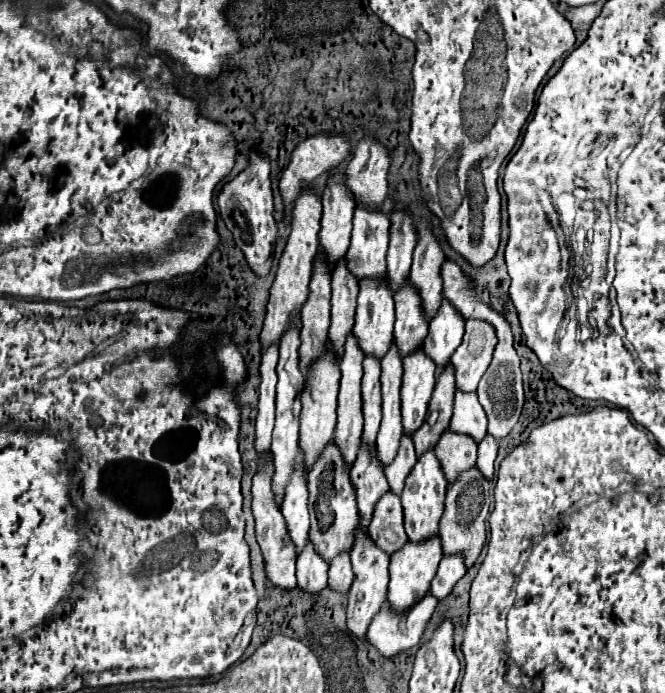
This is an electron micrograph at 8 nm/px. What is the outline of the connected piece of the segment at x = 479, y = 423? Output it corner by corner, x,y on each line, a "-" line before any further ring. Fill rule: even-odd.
456,391
454,399
454,415
450,421
450,429
456,433
466,433
472,435
476,441
480,441
486,435
486,413
478,401
476,391

